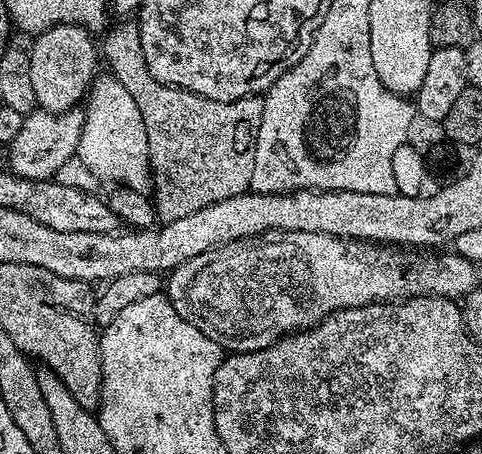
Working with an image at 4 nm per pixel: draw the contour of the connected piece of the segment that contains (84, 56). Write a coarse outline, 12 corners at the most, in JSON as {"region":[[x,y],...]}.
{"region":[[56,24],[30,47],[37,105],[65,112],[98,75],[98,44]]}

